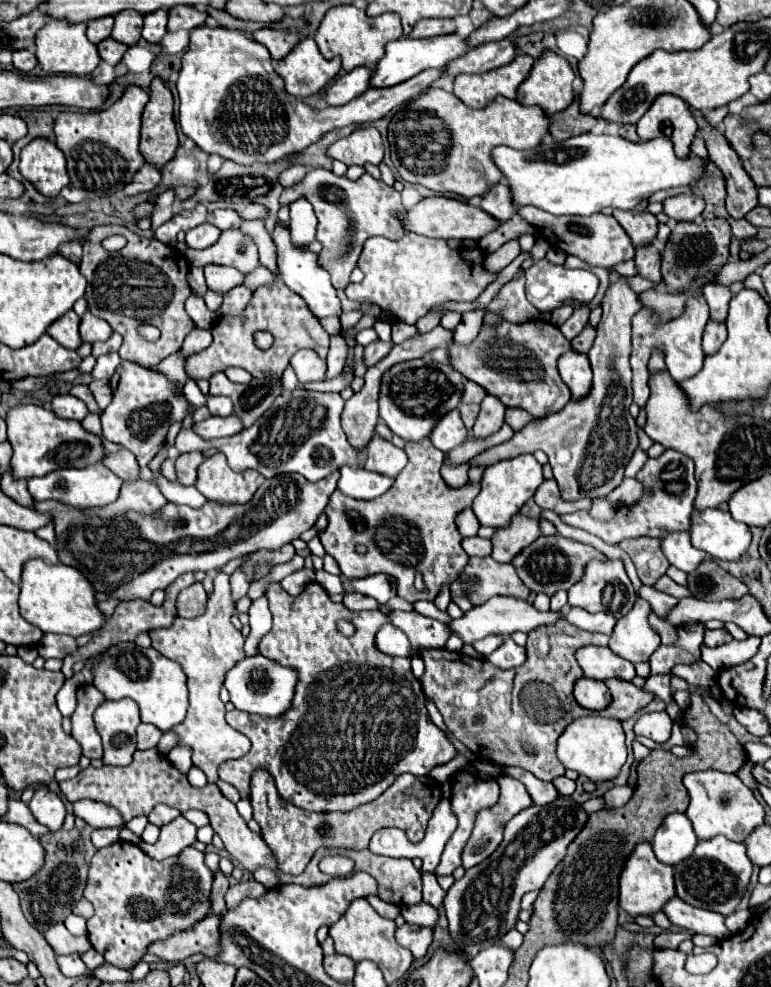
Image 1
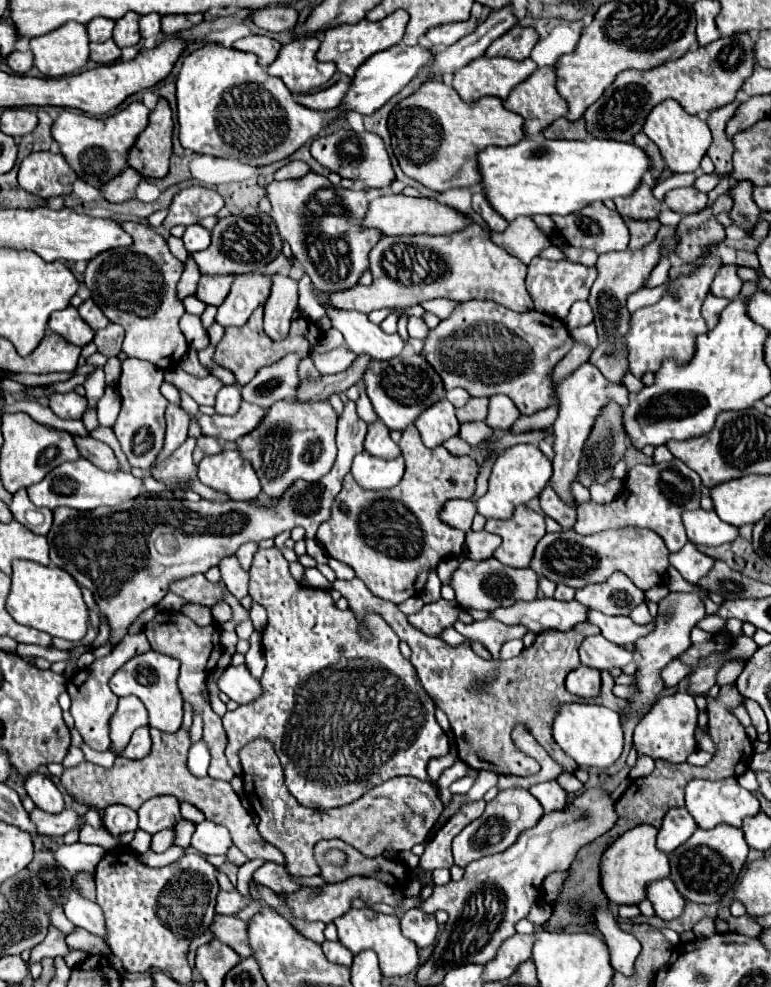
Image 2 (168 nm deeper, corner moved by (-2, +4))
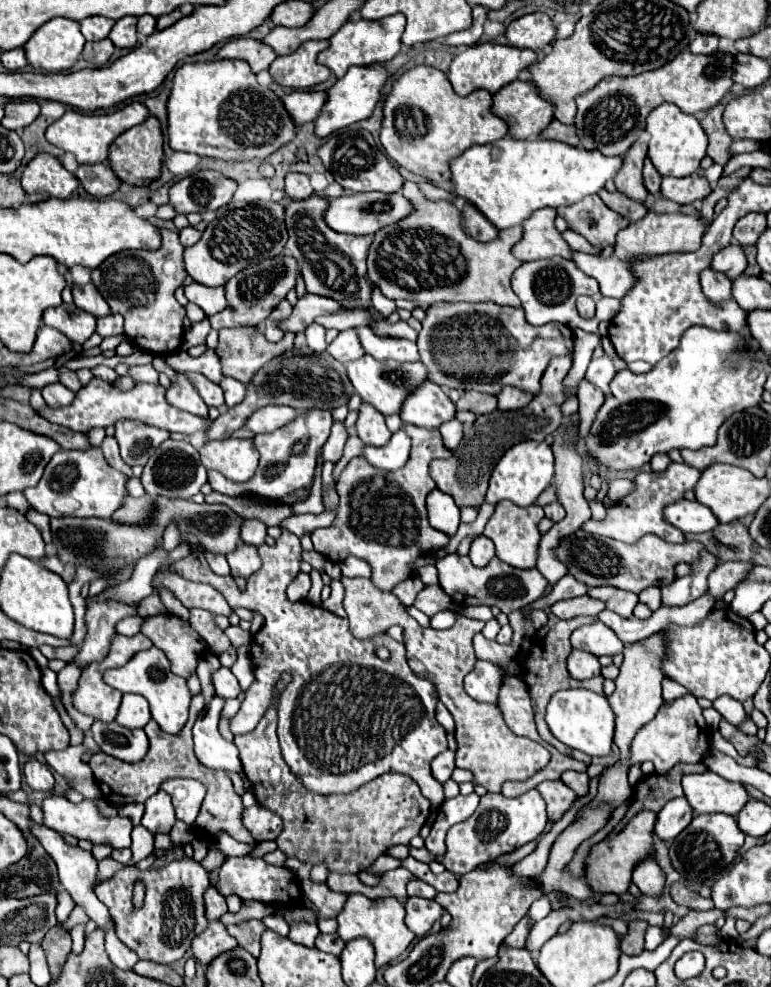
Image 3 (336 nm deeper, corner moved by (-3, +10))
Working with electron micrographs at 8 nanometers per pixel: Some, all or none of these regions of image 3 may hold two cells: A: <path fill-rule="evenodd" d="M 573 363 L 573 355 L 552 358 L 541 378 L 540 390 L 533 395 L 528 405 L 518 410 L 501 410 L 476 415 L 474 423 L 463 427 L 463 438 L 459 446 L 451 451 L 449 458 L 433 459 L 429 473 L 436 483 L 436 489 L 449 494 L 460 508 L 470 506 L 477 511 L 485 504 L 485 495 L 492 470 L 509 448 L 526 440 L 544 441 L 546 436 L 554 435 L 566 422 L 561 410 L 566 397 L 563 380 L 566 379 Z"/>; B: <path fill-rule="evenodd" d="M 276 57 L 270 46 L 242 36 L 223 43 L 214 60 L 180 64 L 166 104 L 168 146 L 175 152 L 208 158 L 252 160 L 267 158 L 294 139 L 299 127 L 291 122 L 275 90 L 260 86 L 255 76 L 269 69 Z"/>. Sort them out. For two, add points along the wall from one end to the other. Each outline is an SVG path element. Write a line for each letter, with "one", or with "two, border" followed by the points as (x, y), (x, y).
A: one
B: two, border (216, 59), (242, 59), (254, 75)

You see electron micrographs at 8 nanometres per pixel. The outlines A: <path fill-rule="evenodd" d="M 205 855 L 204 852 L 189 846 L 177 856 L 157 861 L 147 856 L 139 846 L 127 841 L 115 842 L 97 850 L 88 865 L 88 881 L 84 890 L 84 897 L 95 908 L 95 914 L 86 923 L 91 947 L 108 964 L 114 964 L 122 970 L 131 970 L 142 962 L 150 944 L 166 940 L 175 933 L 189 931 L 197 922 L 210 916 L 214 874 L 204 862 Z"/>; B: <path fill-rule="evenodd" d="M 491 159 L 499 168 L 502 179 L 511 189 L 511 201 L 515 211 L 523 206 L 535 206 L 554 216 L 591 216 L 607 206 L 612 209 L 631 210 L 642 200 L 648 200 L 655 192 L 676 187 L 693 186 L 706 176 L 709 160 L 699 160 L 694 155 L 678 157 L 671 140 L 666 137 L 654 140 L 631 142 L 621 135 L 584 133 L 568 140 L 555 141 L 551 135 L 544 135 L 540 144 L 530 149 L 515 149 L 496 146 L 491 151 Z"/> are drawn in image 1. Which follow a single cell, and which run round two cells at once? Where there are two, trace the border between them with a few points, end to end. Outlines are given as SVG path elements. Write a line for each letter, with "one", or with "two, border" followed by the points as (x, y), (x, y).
A: one
B: one

